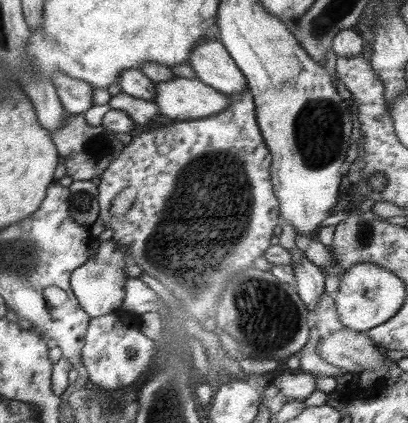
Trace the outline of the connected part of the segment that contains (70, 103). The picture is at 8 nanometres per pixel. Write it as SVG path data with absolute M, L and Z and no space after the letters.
M54 73L51 79L56 87L59 101L69 115L83 115L94 105L93 88L79 79L72 79L64 73Z

